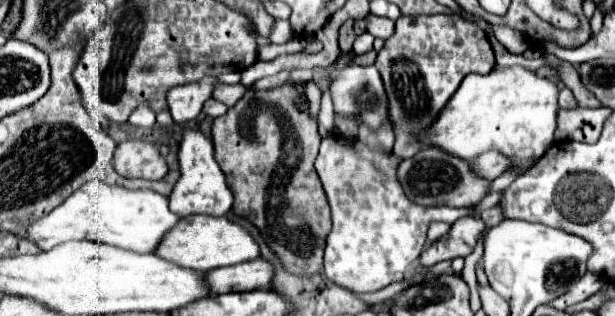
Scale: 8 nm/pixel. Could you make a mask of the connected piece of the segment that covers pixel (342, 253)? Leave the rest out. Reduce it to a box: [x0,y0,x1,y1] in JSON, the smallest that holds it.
[315,135,471,293]

